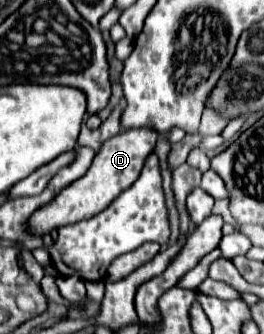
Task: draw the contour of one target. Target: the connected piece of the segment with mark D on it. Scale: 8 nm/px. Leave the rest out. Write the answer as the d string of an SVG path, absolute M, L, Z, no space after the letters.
M143 127L143 129L123 131L123 133L107 139L101 145L99 153L95 155L91 169L81 179L77 179L75 183L65 187L59 193L59 197L55 197L49 205L45 205L45 207L41 207L39 211L33 213L33 217L29 221L31 231L35 231L37 235L43 235L43 233L49 233L57 227L89 219L89 217L101 213L103 209L107 209L119 193L123 193L131 183L135 183L135 179L139 177L139 173L143 169L145 159L155 149L157 137L159 137L159 133L153 127Z

